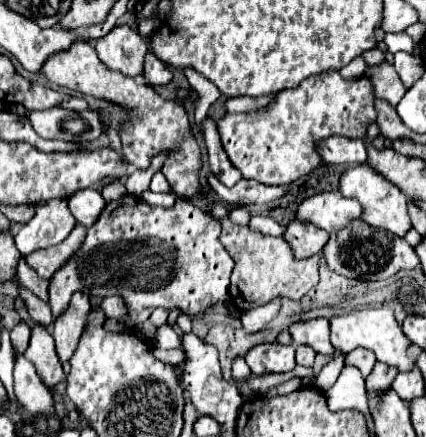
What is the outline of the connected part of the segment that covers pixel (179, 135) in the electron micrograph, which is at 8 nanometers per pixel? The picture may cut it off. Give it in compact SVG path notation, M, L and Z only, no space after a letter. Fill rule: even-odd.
M77 41L75 45L71 45L69 51L51 55L47 59L47 63L43 65L43 75L59 87L67 87L67 89L79 91L83 95L91 95L91 97L115 103L119 107L125 107L131 113L131 119L125 121L119 129L125 159L131 165L135 165L137 169L145 171L151 165L151 159L155 155L159 155L161 151L165 151L167 159L161 167L161 173L171 183L173 191L179 197L187 197L187 199L195 199L195 197L203 195L201 181L199 181L199 169L203 163L201 149L193 137L191 123L189 123L189 117L187 117L181 101L163 99L155 93L155 89L143 85L141 81L123 77L121 73L115 73L115 71L109 71L99 61L95 47L87 41Z

